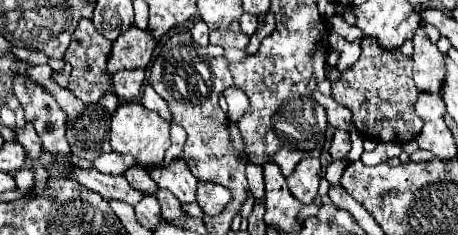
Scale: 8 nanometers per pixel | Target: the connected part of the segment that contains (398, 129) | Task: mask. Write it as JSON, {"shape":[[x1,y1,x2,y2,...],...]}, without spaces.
{"shape":[[366,36,363,39,361,59,357,63,353,63,347,71,341,71,339,81,333,83,331,97,351,111,351,121,365,139,373,139,377,143,391,141,397,145,405,145,405,143,413,141,423,127,423,121,419,121,419,117,413,109,413,105,417,101,417,89,411,79,411,69,413,69,411,57,405,57,399,49,383,49,375,37]]}

